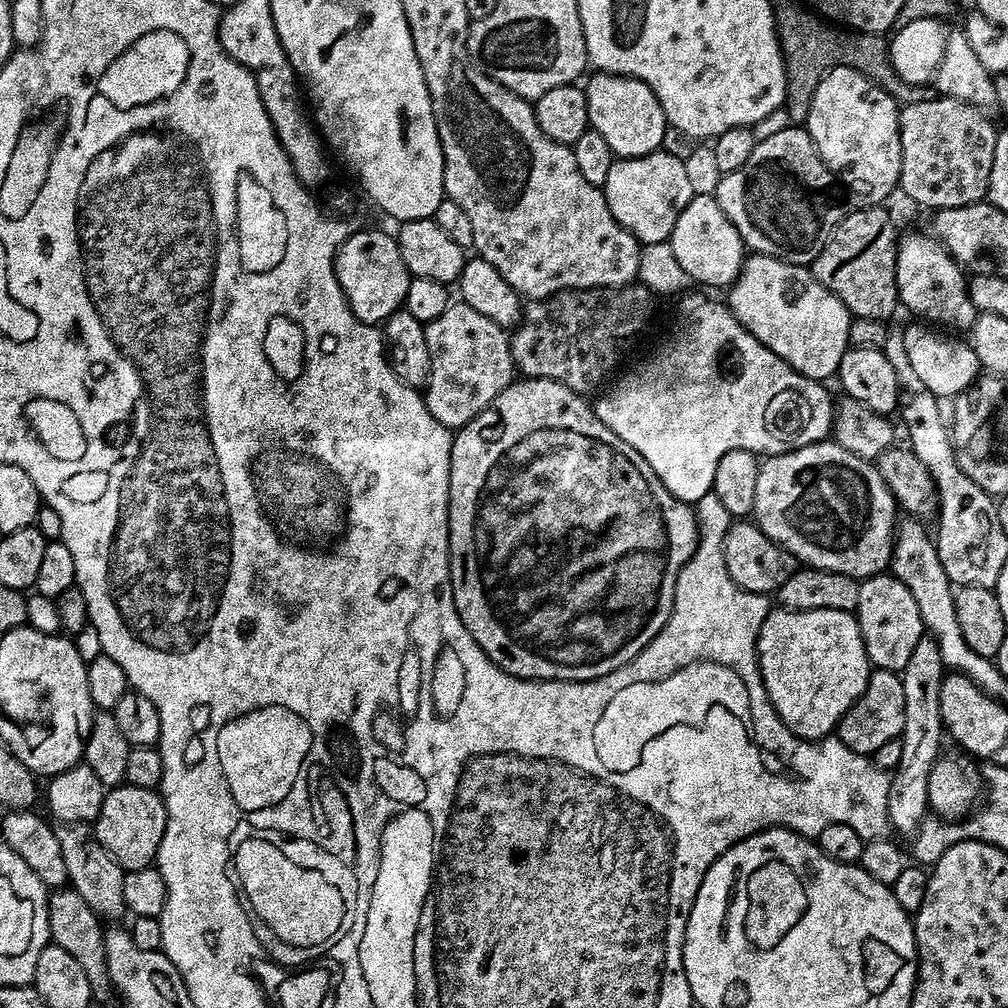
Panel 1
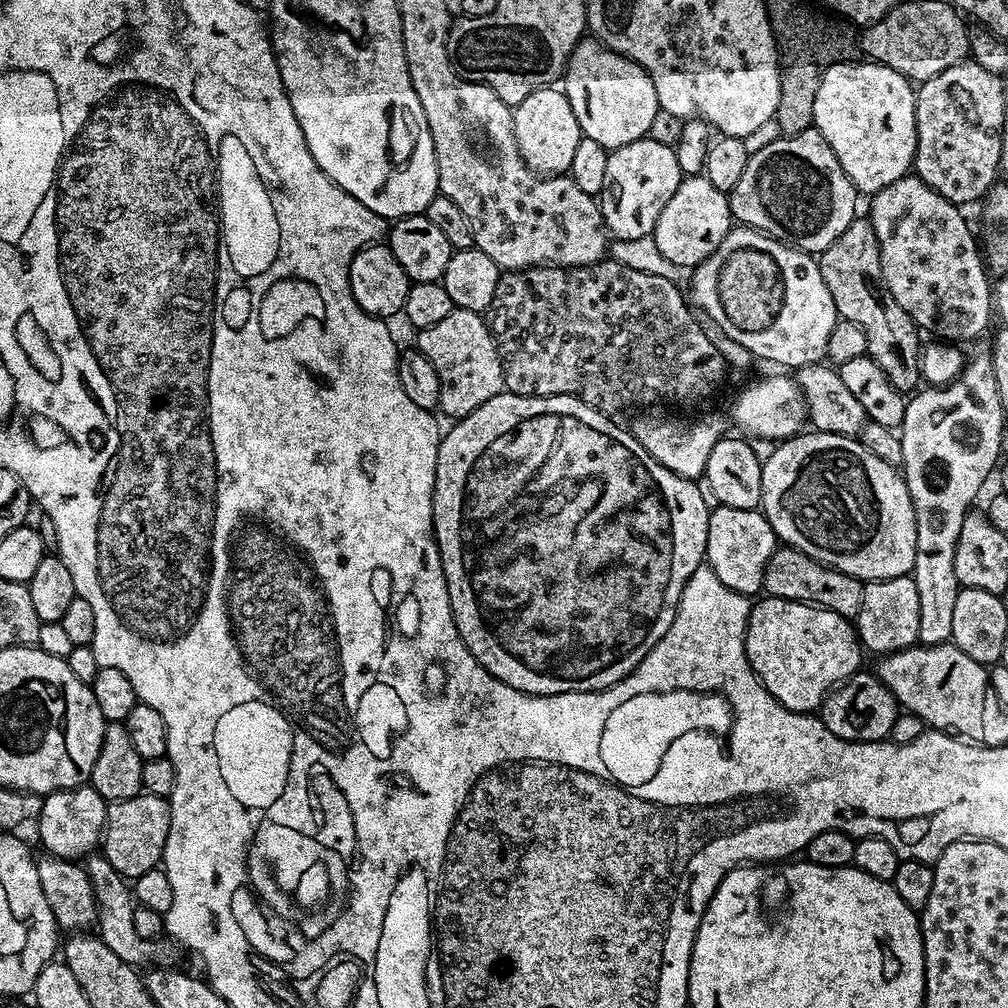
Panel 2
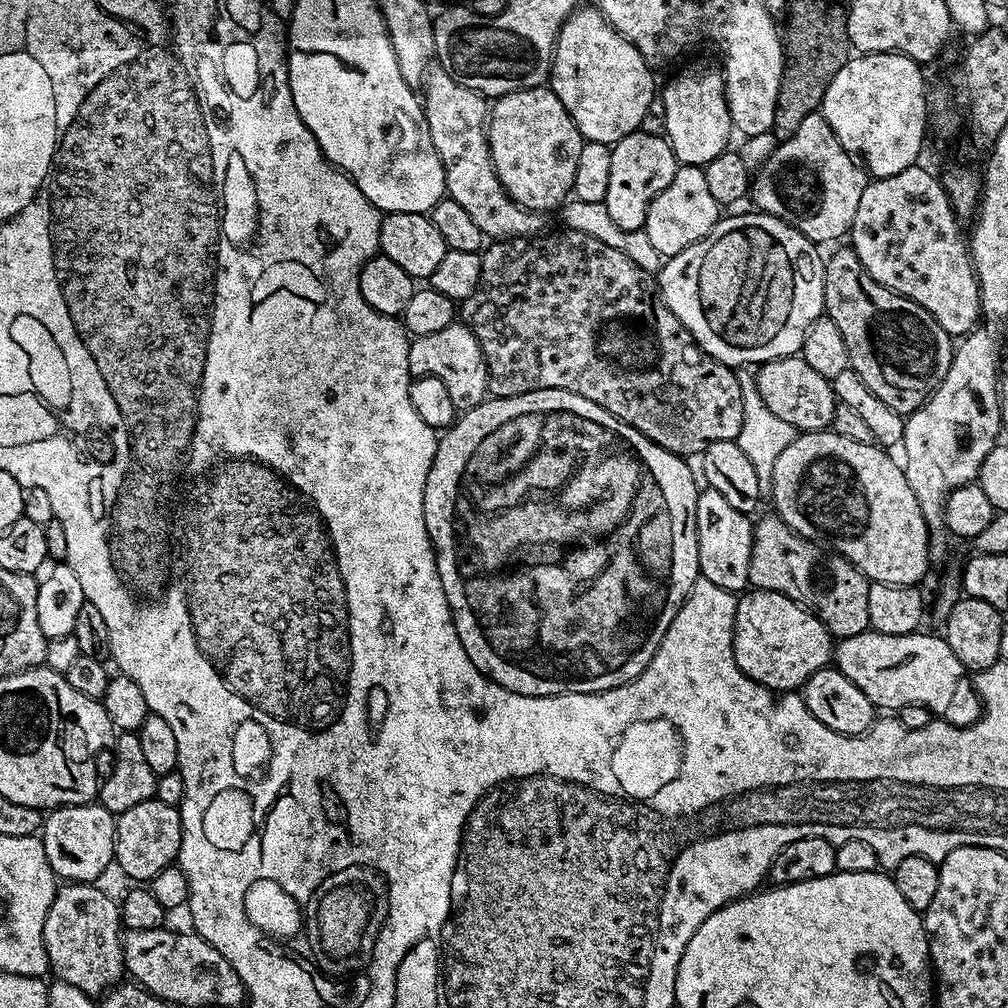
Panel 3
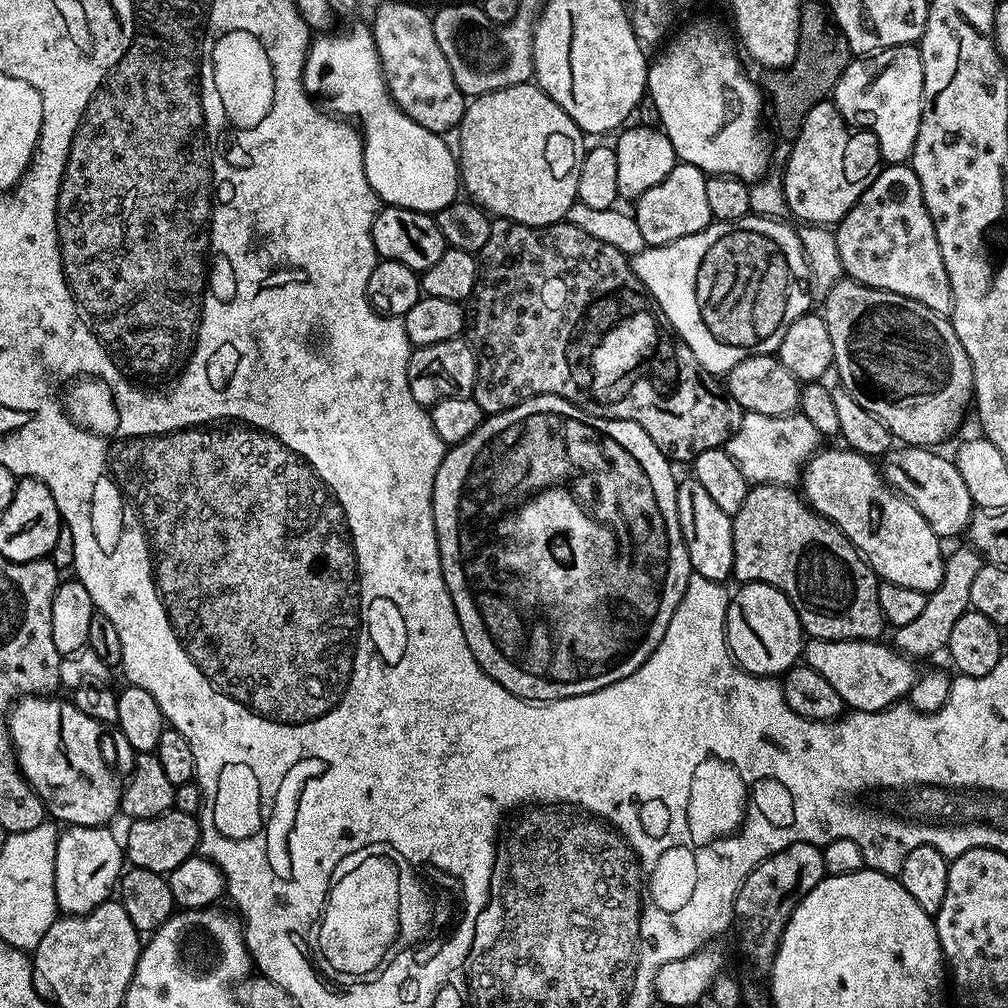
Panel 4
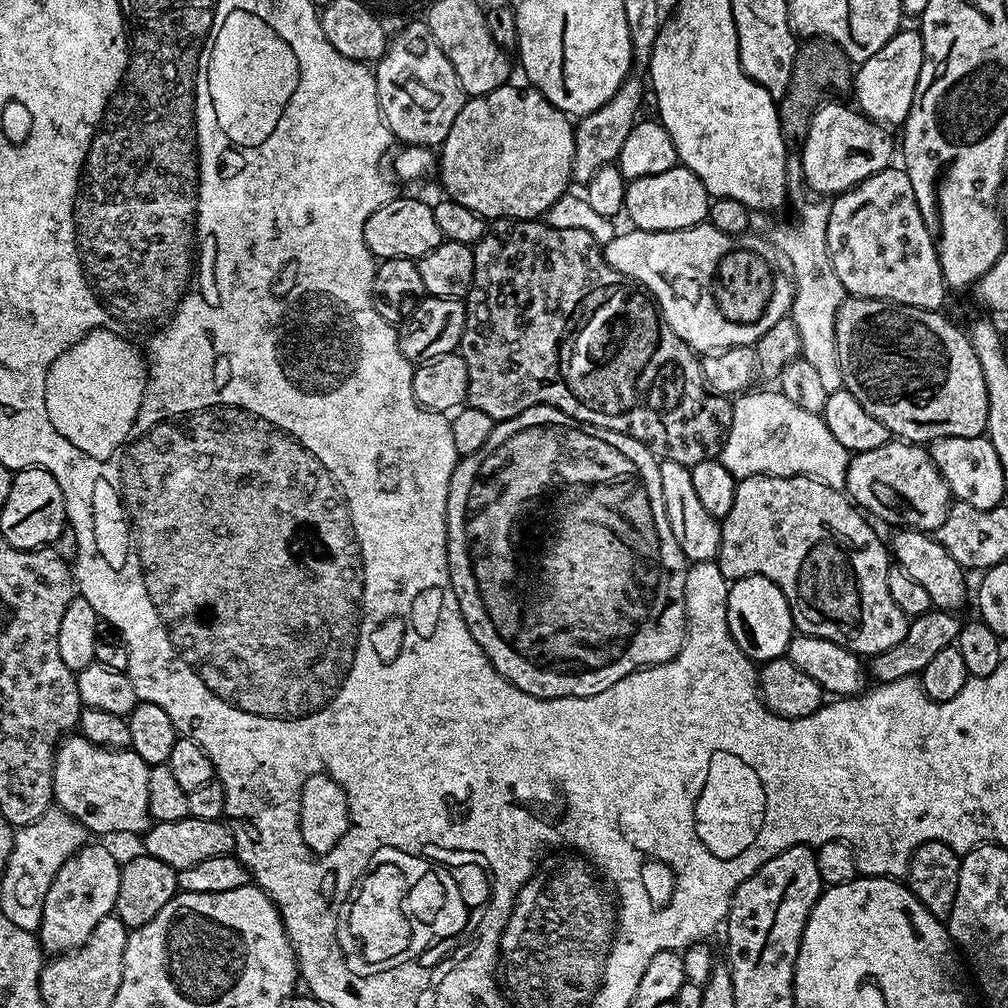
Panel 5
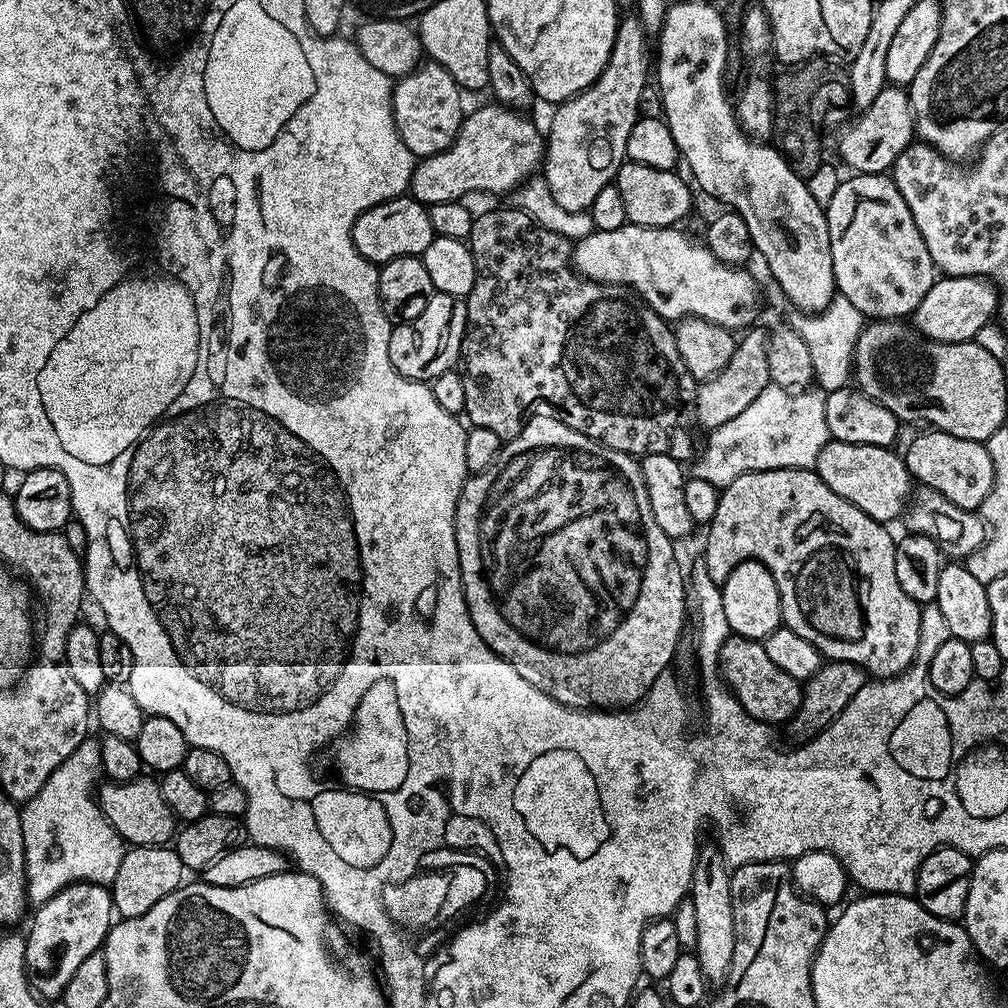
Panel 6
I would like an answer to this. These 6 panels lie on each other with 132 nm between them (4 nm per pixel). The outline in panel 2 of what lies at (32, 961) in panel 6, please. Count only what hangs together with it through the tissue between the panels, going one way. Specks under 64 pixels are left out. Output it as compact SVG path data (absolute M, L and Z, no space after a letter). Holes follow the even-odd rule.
M91 786L48 793L44 797L42 814L38 821L40 840L44 843L43 851L61 856L63 860L74 861L95 853L104 834L104 819L107 813L108 804Z

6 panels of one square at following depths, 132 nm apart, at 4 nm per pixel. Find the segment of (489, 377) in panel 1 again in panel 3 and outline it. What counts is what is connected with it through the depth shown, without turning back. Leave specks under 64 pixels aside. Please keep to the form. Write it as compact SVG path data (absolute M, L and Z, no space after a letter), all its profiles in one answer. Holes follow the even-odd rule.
M453 322L435 334L415 337L408 346L408 371L412 373L413 377L439 378L446 385L446 390L458 410L478 406L488 396L488 367L484 361L482 346L478 346L478 338L474 338L474 334L462 322Z

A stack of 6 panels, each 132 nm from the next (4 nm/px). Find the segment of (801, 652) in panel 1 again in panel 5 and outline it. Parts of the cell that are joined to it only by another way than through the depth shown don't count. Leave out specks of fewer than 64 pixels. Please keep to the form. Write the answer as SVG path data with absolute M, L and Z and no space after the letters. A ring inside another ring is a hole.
M744 576L731 581L726 606L726 622L734 642L754 662L779 660L787 653L788 644L794 635L792 611L788 599L765 576Z

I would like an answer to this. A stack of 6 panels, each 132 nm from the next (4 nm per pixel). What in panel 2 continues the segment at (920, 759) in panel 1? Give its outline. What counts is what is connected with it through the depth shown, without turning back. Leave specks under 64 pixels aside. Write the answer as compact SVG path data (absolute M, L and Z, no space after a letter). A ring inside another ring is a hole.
M987 351L980 352L976 357L969 359L964 365L958 378L954 378L948 384L939 386L928 386L923 389L925 392L917 391L906 403L906 414L898 429L898 435L902 442L902 472L903 478L908 487L908 493L914 506L914 518L916 519L916 537L914 538L914 566L910 573L914 586L918 586L918 641L921 645L947 644L952 638L952 623L954 619L954 605L958 599L961 586L958 582L958 574L954 570L954 554L958 550L958 534L962 534L964 520L970 515L968 508L972 504L972 499L984 488L984 483L988 480L988 475L997 471L1000 460L1000 442L1004 436L1004 412L1006 406L998 394L998 382L994 382L992 373L992 358Z

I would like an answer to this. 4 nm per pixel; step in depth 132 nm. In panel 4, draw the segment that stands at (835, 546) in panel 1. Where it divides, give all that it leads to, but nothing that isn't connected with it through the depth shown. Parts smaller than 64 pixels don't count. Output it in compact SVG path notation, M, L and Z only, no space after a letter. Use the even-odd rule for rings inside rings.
M847 446L839 447L817 451L804 465L802 495L808 505L840 528L881 581L910 586L910 590L925 594L938 590L946 555L945 549L940 549L941 537L934 534L930 522L918 514L916 507L884 479L869 457Z

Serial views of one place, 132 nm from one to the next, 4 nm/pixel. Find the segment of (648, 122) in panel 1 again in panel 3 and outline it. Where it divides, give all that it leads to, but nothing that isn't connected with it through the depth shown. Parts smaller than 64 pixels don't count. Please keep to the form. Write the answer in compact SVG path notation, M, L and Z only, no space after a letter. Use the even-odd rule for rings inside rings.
M581 6L571 12L560 27L556 39L556 53L552 55L550 87L562 102L562 106L566 106L570 118L578 126L585 141L593 140L611 146L631 132L637 131L651 100L658 96L658 84L656 88L652 76L653 69L649 68L642 54L638 54L636 47L626 42L626 38L622 38L618 30L614 30L614 26L600 13L599 8Z

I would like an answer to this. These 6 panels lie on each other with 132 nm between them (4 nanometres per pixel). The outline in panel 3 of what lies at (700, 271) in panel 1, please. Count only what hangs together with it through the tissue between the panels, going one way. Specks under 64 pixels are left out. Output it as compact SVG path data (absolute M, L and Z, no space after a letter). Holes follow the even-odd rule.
M680 164L674 178L666 190L662 190L650 202L650 210L646 214L646 222L642 231L654 250L662 258L667 258L686 250L694 242L698 242L722 218L722 205L710 195L710 185L706 182L703 167L695 164Z

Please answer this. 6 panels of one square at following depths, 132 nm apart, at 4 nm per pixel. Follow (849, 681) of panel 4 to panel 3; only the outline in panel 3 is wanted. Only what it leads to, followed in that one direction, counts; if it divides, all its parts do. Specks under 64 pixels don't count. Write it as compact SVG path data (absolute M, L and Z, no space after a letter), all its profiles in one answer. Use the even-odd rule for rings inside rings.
M869 630L845 636L835 645L834 667L846 674L877 709L898 710L902 706L921 704L934 714L944 714L955 702L960 679L966 676L966 669L958 662L958 654L950 650L943 635L927 636L924 630L910 634L882 634Z

